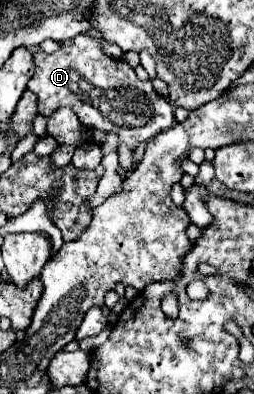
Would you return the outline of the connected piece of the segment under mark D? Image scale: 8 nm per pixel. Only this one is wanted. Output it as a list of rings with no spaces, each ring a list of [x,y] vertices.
[[[87,33],[63,41],[59,51],[51,55],[37,51],[33,61],[35,75],[29,79],[27,89],[37,95],[39,113],[49,117],[61,107],[71,107],[85,127],[117,133],[121,139],[119,161],[125,171],[135,165],[131,153],[139,143],[149,141],[159,131],[165,131],[175,123],[173,105],[155,91],[153,83],[141,81],[123,59],[103,55],[99,41]]]

